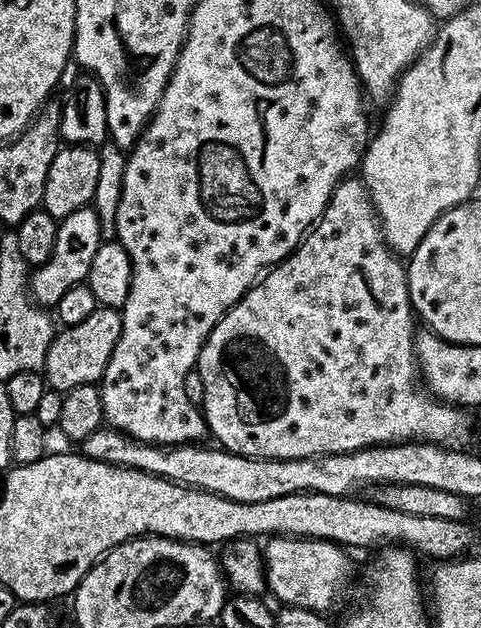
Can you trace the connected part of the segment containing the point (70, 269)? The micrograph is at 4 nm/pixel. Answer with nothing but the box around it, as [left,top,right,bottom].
[29,208,103,308]

